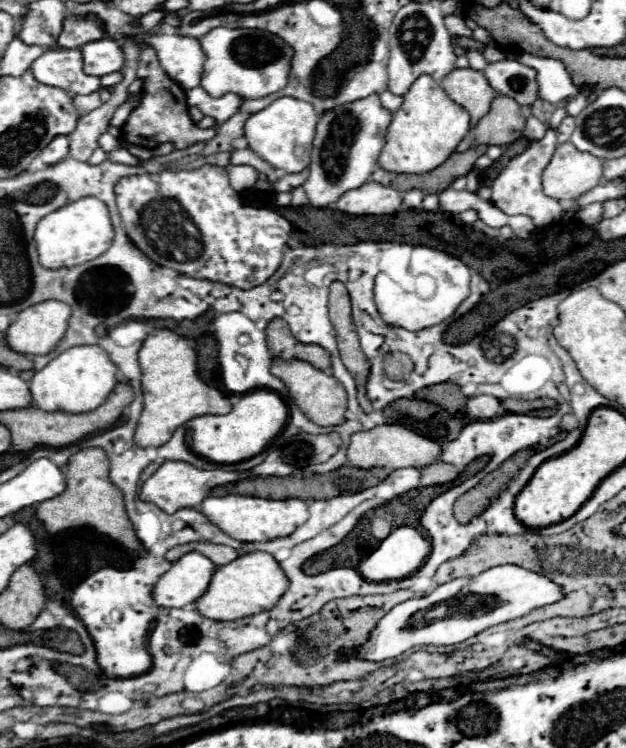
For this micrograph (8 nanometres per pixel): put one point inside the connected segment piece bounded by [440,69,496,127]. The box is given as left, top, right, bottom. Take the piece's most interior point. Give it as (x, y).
(470, 89)

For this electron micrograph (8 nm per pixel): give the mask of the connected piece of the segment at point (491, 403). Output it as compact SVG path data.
M476 395L476 397L470 397L466 403L466 415L474 421L476 419L494 419L504 413L506 411L504 411L502 403L492 395Z

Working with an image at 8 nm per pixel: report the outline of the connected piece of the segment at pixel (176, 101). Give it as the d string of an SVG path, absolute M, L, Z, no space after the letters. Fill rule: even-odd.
M144 47L140 53L140 69L138 69L138 79L142 79L142 101L140 105L130 113L128 121L122 127L122 137L128 143L154 149L162 143L172 143L174 149L186 149L188 145L194 143L206 143L216 137L218 127L210 129L200 129L190 113L188 105L184 99L184 89L160 67L160 61L156 57L154 47Z

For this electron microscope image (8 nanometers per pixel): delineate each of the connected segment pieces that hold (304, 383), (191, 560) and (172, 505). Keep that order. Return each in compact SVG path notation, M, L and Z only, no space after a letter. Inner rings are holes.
M272 359L272 369L270 373L274 377L278 377L286 387L288 393L292 397L292 401L300 407L300 411L314 423L318 425L340 425L344 421L344 413L346 413L346 391L344 387L330 375L324 373L316 367L312 367L306 361L298 361L298 359Z
M186 553L172 567L160 575L152 589L152 599L160 607L184 607L194 603L204 589L208 589L208 581L216 565L208 561L208 557L200 553Z
M166 461L166 463L162 463L162 465L158 467L158 475L154 473L150 479L146 479L146 481L142 483L140 499L158 505L158 507L160 507L162 511L166 511L166 513L176 513L178 509L200 505L200 501L204 501L204 497L208 495L210 489L218 485L233 483L240 479L244 479L244 471L227 471L224 469L202 470L192 467L190 463ZM168 473L174 473L174 475L170 477Z

